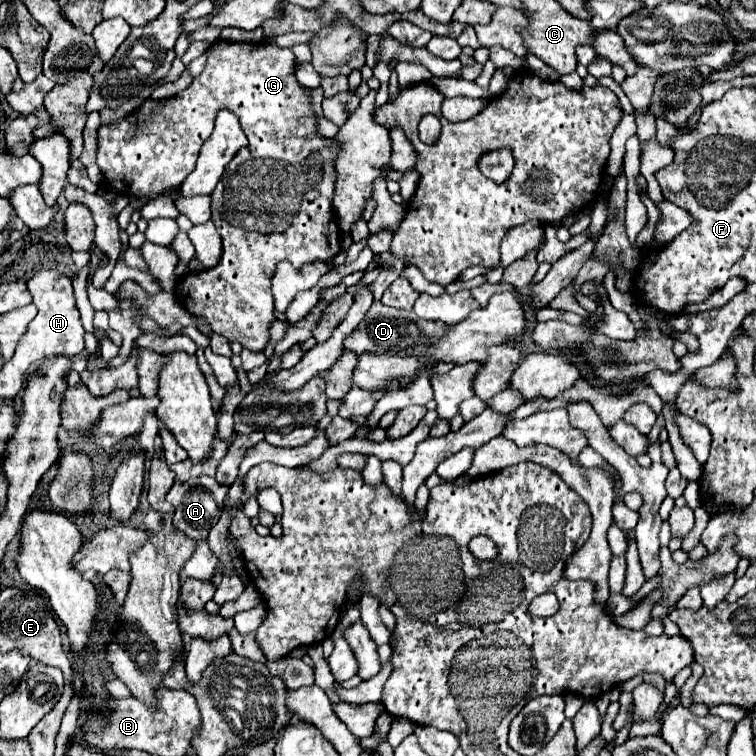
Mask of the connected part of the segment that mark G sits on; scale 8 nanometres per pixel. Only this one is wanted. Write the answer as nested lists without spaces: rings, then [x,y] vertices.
[[[216,41],[208,51],[204,71],[184,93],[164,101],[146,99],[134,113],[110,127],[102,125],[98,131],[98,165],[108,187],[120,195],[154,197],[170,187],[180,187],[194,170],[200,149],[210,137],[220,109],[228,109],[240,119],[248,145],[234,155],[212,193],[212,221],[224,241],[222,259],[214,269],[182,277],[176,285],[176,297],[192,315],[204,317],[212,325],[214,333],[224,335],[230,341],[234,339],[252,351],[262,351],[270,337],[268,327],[274,321],[270,285],[276,261],[286,259],[300,267],[312,261],[330,261],[340,253],[340,229],[330,203],[336,183],[332,165],[336,157],[336,143],[334,139],[320,139],[316,119],[308,103],[310,91],[296,81],[294,67],[296,59],[290,49],[282,49],[272,43]]]

